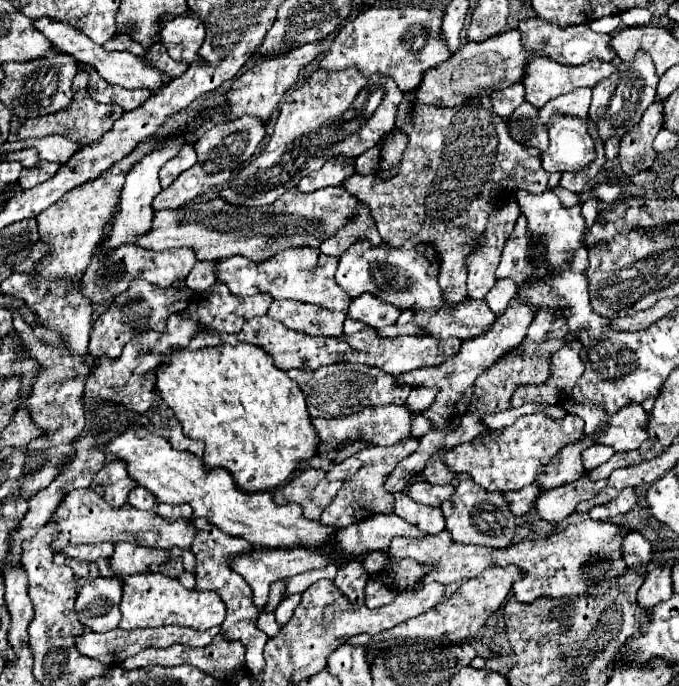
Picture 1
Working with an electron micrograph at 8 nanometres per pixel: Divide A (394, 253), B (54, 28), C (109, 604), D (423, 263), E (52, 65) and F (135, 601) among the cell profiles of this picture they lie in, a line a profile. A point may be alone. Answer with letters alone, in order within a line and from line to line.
A D
B
C
E
F

